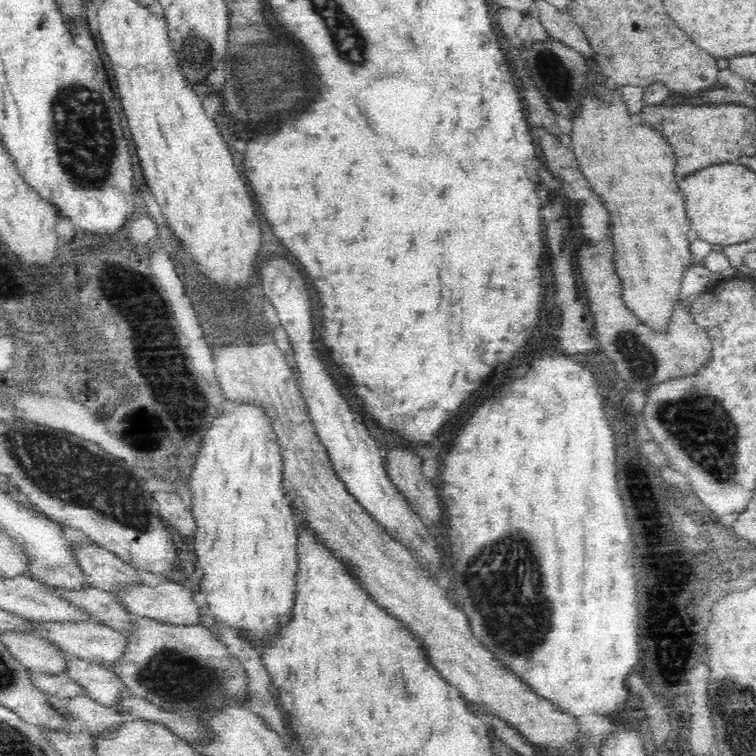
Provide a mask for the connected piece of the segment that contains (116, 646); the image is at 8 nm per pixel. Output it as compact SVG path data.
M26 618L24 628L34 636L48 641L65 655L82 657L92 662L100 662L105 666L108 666L112 660L120 658L126 644L126 637L121 631L100 624L92 618L84 618L84 620L29 620Z

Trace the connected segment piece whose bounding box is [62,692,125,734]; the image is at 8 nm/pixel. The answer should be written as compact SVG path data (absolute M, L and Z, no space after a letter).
M84 692L62 701L64 707L74 716L73 718L86 722L90 733L93 734L100 734L106 728L112 728L112 726L120 724L125 718L115 708L96 702Z

